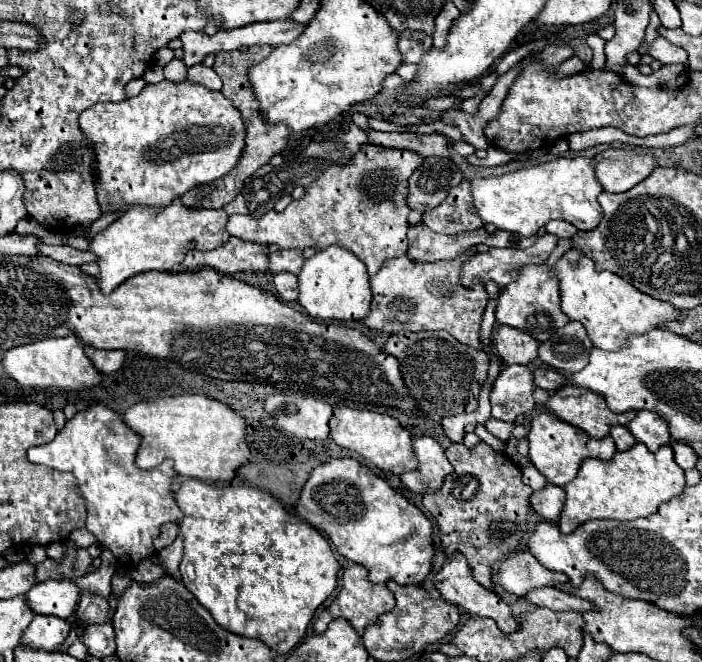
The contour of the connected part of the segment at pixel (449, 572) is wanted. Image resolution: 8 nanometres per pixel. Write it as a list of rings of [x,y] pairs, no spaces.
[[[454,553],[454,557],[444,563],[444,567],[434,575],[432,583],[434,583],[434,587],[440,591],[440,595],[442,595],[446,601],[450,601],[450,603],[462,607],[464,611],[468,611],[468,613],[472,613],[472,615],[494,619],[496,625],[498,625],[504,633],[512,633],[512,631],[518,627],[516,619],[514,619],[512,613],[510,613],[510,607],[508,607],[496,593],[484,589],[480,583],[474,581],[474,577],[472,577],[472,573],[470,573],[470,567],[468,567],[466,559],[464,559],[460,553]]]

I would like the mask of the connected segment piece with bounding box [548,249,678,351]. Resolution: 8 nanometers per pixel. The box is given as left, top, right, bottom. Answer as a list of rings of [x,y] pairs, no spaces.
[[[570,249],[556,261],[554,267],[548,267],[552,277],[556,277],[560,287],[560,307],[568,315],[568,319],[580,321],[594,347],[614,351],[624,347],[624,339],[628,333],[646,333],[664,321],[678,319],[678,311],[660,299],[648,297],[632,287],[628,281],[620,279],[612,271],[598,271],[594,261],[588,259],[582,251]]]

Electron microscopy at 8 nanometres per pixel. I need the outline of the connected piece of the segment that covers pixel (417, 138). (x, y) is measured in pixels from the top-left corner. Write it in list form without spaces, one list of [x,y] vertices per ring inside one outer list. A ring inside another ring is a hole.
[[[368,129],[366,137],[372,145],[382,145],[382,147],[392,147],[392,149],[410,149],[410,151],[416,151],[418,155],[422,155],[422,157],[430,157],[430,155],[450,157],[446,141],[438,133],[430,133],[430,135],[382,133],[382,131]]]

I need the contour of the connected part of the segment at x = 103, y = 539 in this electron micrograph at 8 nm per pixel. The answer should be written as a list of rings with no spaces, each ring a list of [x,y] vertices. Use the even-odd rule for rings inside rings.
[[[94,405],[66,421],[64,429],[50,443],[28,449],[30,463],[68,471],[78,479],[88,513],[86,529],[102,547],[112,551],[114,559],[128,565],[138,565],[156,553],[152,541],[158,537],[162,523],[182,519],[182,511],[170,493],[172,461],[164,461],[150,471],[138,469],[134,463],[138,445],[140,437],[128,431],[110,407]]]

